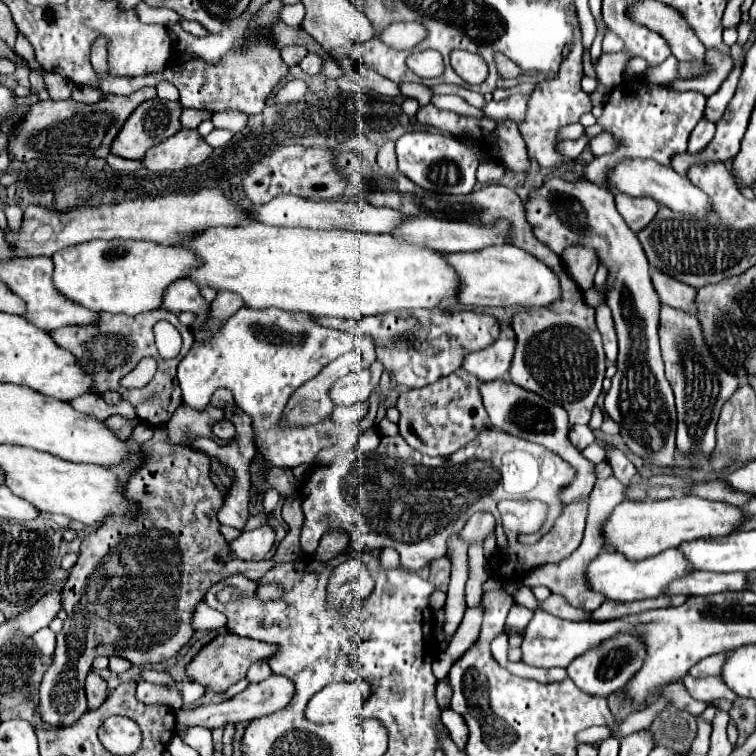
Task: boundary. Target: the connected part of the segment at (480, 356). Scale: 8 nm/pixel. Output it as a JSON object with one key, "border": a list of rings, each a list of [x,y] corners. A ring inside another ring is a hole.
{"border":[[[504,323],[500,329],[498,341],[494,341],[492,345],[488,345],[482,351],[468,353],[464,357],[462,367],[468,373],[472,373],[480,383],[490,383],[490,381],[502,379],[510,371],[514,349],[516,349],[516,335],[514,335],[512,327]]]}

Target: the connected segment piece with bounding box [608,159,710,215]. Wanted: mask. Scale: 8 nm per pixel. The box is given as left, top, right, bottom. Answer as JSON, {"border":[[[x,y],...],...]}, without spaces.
{"border":[[[622,159],[608,173],[608,187],[612,191],[634,197],[650,197],[656,203],[670,207],[672,211],[704,215],[710,209],[710,199],[698,187],[694,187],[684,175],[678,175],[672,167],[664,167],[652,159]]]}

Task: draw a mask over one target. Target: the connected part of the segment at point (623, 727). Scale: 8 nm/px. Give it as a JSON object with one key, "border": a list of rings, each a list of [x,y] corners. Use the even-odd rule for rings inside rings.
{"border":[[[660,697],[660,699],[656,701],[656,705],[652,705],[652,707],[644,709],[644,711],[632,713],[630,717],[626,717],[626,719],[620,723],[618,733],[620,733],[622,737],[626,737],[626,735],[630,735],[630,733],[636,733],[636,731],[646,729],[646,727],[652,723],[652,719],[656,717],[656,713],[664,709],[664,705],[666,705],[666,703],[668,703],[668,701],[666,701],[664,697]]]}

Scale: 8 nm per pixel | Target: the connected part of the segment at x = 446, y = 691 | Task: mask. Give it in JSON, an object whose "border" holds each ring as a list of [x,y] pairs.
{"border":[[[448,679],[438,681],[436,685],[436,699],[438,699],[440,709],[446,709],[446,707],[448,707],[448,699],[450,699],[450,697],[452,697],[452,691],[450,691],[450,687],[448,687]]]}

